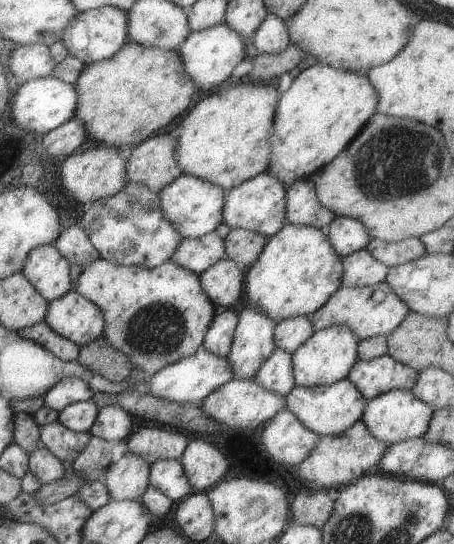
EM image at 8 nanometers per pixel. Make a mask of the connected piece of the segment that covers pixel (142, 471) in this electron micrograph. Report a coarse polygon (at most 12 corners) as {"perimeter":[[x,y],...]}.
{"perimeter":[[130,453],[107,465],[100,481],[110,501],[139,501],[148,467]]}

